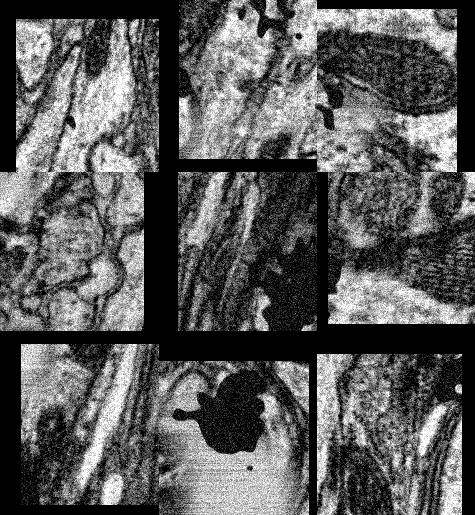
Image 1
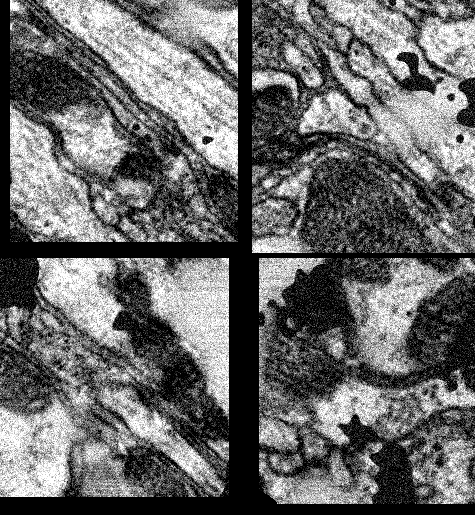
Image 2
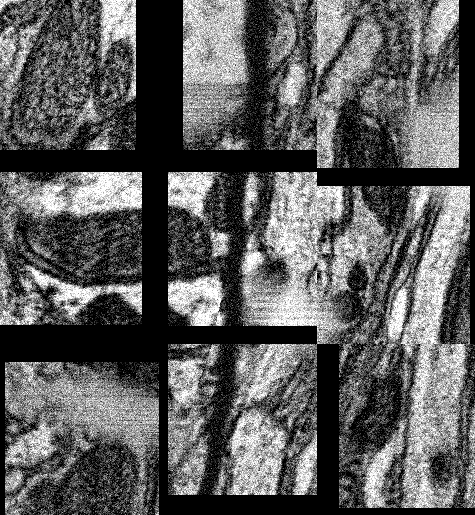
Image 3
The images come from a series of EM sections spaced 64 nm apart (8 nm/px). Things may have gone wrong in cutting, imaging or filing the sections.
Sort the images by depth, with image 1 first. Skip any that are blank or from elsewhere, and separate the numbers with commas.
1, 3, 2

